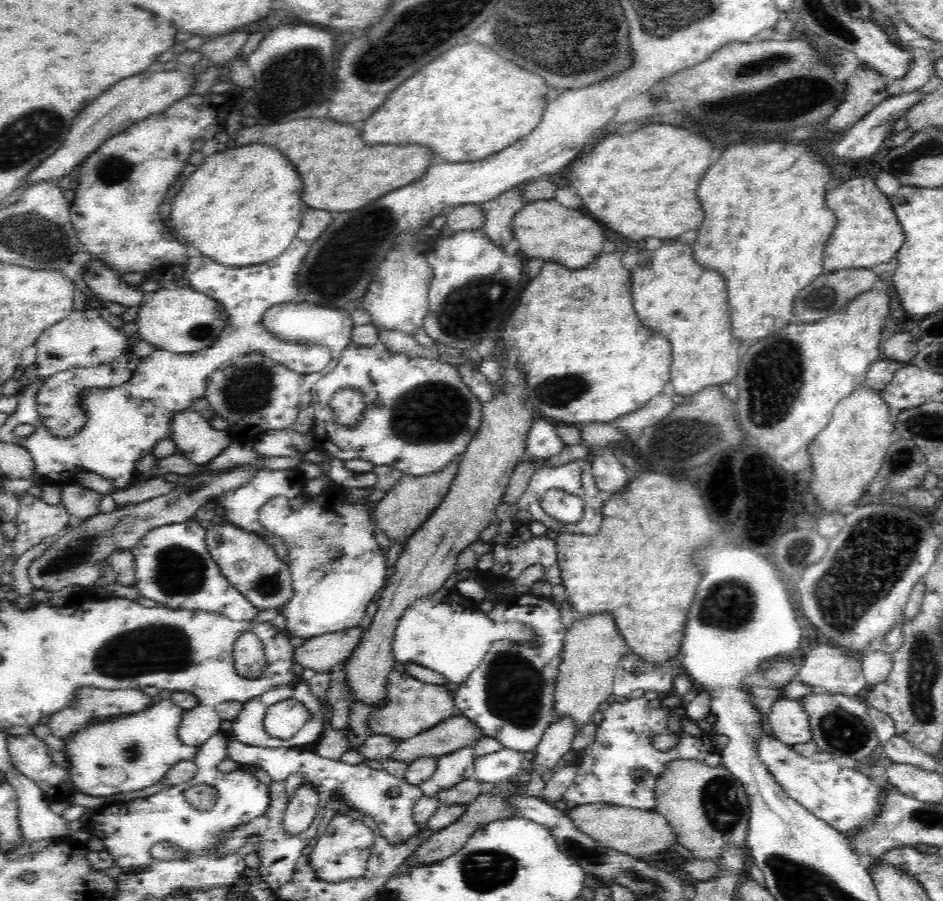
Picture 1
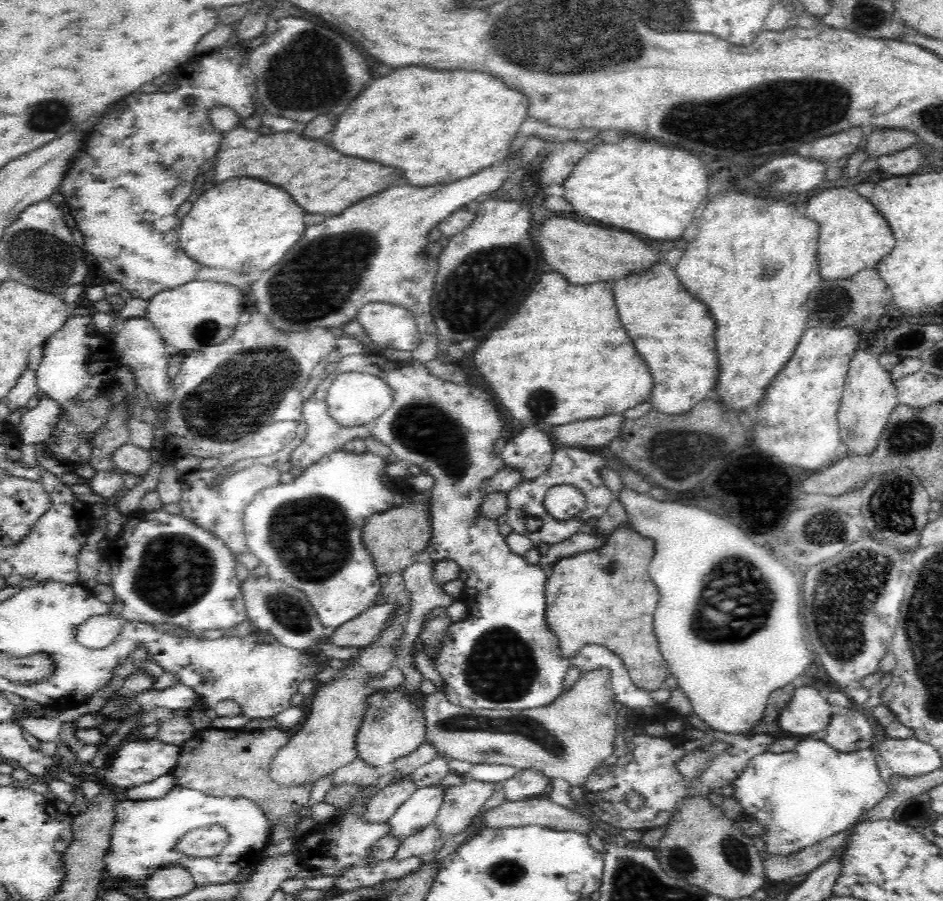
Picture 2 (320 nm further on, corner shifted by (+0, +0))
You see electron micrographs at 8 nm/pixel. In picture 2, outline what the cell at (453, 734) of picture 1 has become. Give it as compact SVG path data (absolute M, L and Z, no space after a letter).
M610 668L588 670L581 673L574 685L562 691L550 704L526 710L466 708L448 701L443 690L434 692L423 699L426 742L434 747L438 757L465 760L473 764L509 764L518 770L526 767L542 769L550 778L562 778L570 786L580 787L595 768L614 754L618 712L614 707L617 697L614 694L612 678Z

